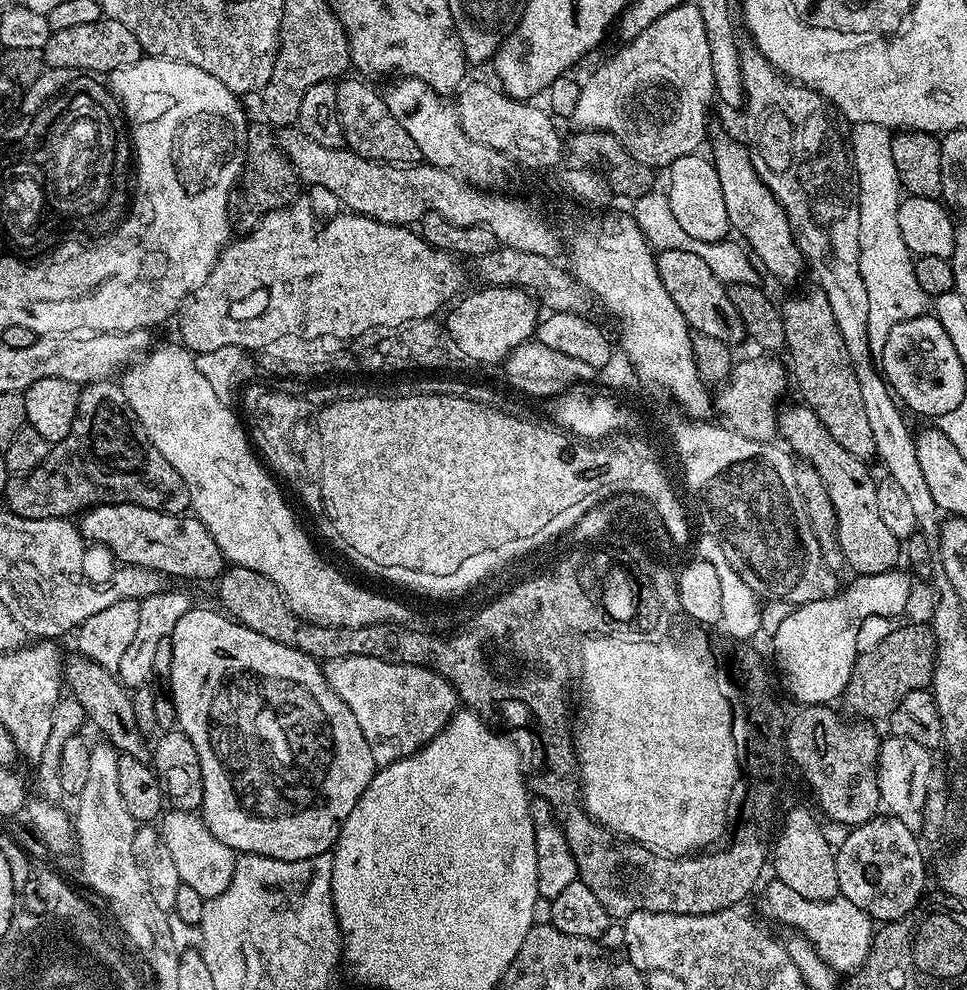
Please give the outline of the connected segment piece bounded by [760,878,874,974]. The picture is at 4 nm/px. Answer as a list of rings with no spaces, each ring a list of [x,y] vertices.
[[[775,878],[769,880],[768,885],[763,885],[764,897],[760,900],[760,908],[770,919],[793,928],[793,933],[805,936],[814,946],[818,958],[822,958],[822,962],[829,964],[837,974],[851,974],[864,965],[870,954],[874,935],[874,921],[871,916],[858,910],[854,902],[842,895],[826,902],[810,902],[810,898],[802,898],[802,894],[786,886],[786,882]]]

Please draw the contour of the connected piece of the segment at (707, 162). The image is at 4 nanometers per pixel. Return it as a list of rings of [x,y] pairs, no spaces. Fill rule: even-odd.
[[[698,152],[683,155],[668,166],[666,195],[673,216],[678,220],[678,225],[684,234],[702,242],[718,243],[730,232],[725,199],[722,196],[722,188],[713,161],[709,157],[704,158],[700,155],[701,153]]]

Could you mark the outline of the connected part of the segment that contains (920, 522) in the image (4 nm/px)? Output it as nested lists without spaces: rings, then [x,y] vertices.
[[[748,42],[741,47],[740,69],[744,83],[742,140],[752,159],[753,168],[759,174],[762,183],[773,192],[774,198],[781,204],[807,267],[816,275],[815,283],[826,294],[826,302],[830,302],[830,310],[834,310],[838,330],[842,330],[842,342],[846,342],[846,350],[850,350],[858,386],[862,390],[862,406],[866,406],[866,419],[870,422],[870,430],[874,433],[876,456],[888,471],[885,472],[887,479],[898,482],[898,486],[902,486],[902,490],[907,494],[916,519],[916,527],[925,536],[926,542],[933,546],[939,545],[942,513],[926,486],[922,466],[918,466],[915,435],[911,431],[908,433],[908,424],[904,421],[905,413],[894,399],[879,367],[874,366],[874,353],[868,345],[869,301],[866,298],[866,282],[862,282],[860,247],[858,246],[860,203],[849,141],[845,133],[843,136],[839,126],[836,125],[837,117],[834,115],[832,105],[819,92],[796,84],[787,76],[783,76],[774,65],[766,62],[766,58],[758,51],[755,44]]]

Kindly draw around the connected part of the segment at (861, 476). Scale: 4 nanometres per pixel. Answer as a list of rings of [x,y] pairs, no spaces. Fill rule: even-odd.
[[[796,402],[793,408],[782,412],[778,416],[779,439],[816,471],[818,478],[822,478],[822,486],[826,486],[826,494],[830,494],[845,565],[862,576],[893,571],[899,565],[896,563],[902,560],[902,541],[886,527],[886,522],[882,522],[882,513],[878,511],[878,480],[872,477],[869,465],[850,454],[850,450],[838,446],[838,442],[830,438],[830,430],[822,426],[818,414],[814,414],[807,404]]]

